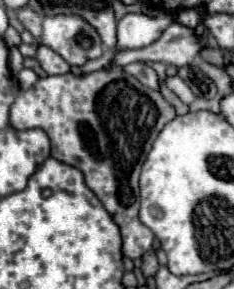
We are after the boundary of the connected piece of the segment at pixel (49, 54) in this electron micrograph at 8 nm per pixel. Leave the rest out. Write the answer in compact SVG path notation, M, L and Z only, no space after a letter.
M39 46L37 50L37 60L41 64L41 68L47 72L47 74L67 74L71 70L71 66L59 56L55 54L51 48L47 46Z

